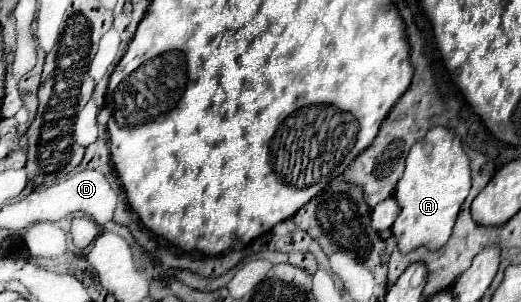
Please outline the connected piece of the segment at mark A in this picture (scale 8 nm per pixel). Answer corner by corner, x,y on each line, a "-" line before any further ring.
445,126
429,128
429,132
411,146
403,176
395,188
395,200
399,202
401,212
391,228
401,252
411,252
419,246
435,250
449,240
455,218
471,188
469,164
471,162
461,146
461,138
455,130

